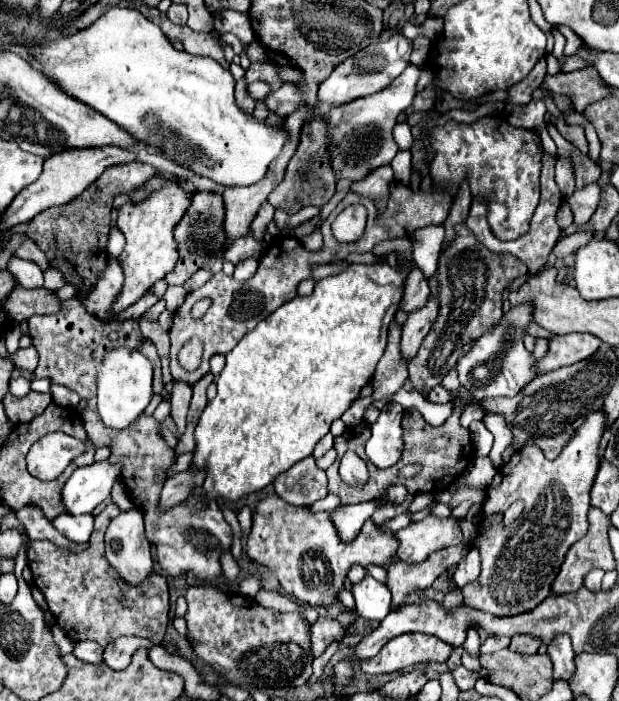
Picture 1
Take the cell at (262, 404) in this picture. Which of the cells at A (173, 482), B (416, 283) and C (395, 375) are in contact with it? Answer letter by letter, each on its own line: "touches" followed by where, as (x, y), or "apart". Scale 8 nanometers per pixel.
A: touches (199, 484)
B: touches (404, 287)
C: touches (384, 350)

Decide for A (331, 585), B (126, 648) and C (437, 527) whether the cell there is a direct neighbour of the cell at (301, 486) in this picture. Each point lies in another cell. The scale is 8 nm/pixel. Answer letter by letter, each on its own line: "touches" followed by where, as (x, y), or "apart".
A: touches (290, 503)
B: apart
C: apart

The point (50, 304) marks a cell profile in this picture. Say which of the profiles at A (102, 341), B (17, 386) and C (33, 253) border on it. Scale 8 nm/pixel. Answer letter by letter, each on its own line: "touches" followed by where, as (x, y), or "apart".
A: touches (46, 314)
B: apart
C: apart

